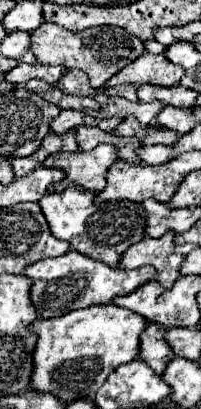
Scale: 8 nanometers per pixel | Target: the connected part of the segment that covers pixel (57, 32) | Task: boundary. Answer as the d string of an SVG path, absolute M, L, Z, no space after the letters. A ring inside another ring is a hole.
M42 23L32 33L32 53L36 55L38 63L62 65L66 69L82 69L96 89L104 87L104 83L112 75L132 63L132 59L136 59L142 51L144 43L136 35L130 35L126 29L120 27L90 27L80 33L72 33L56 23Z

